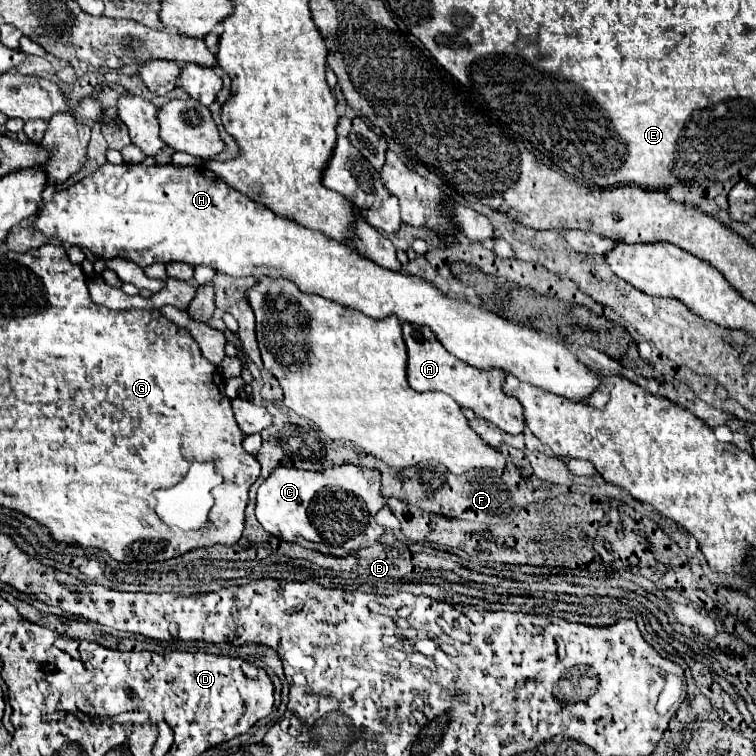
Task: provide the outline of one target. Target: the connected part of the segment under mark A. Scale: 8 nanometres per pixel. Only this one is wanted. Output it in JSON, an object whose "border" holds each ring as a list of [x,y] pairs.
{"border":[[[402,325],[404,341],[408,347],[408,383],[414,391],[440,391],[450,395],[460,407],[472,411],[476,417],[486,419],[500,427],[506,433],[522,433],[524,431],[524,415],[522,405],[516,397],[504,393],[504,377],[502,369],[488,369],[480,371],[472,365],[464,365],[456,361],[442,345],[432,337],[430,329],[416,329],[412,325]]]}

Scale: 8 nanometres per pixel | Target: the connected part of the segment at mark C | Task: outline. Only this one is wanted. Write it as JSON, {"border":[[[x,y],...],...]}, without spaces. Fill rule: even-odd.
{"border":[[[342,463],[324,471],[280,467],[258,487],[256,519],[268,533],[284,541],[300,543],[324,555],[348,557],[350,553],[372,545],[384,533],[374,519],[374,515],[386,507],[386,497],[380,489],[380,471],[354,463]]]}

